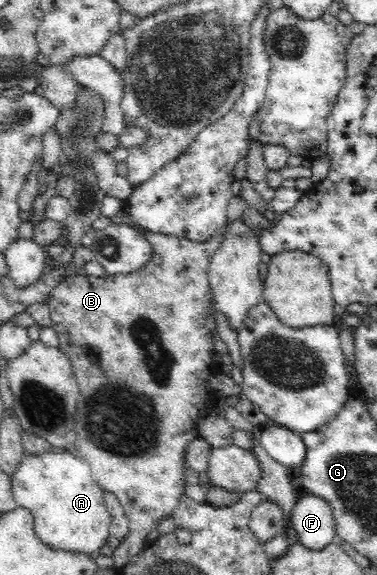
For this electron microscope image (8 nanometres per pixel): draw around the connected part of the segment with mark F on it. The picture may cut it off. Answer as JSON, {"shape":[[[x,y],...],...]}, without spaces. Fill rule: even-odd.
{"shape":[[[319,495],[301,496],[290,512],[288,528],[294,541],[311,550],[323,550],[337,539],[334,514]]]}

